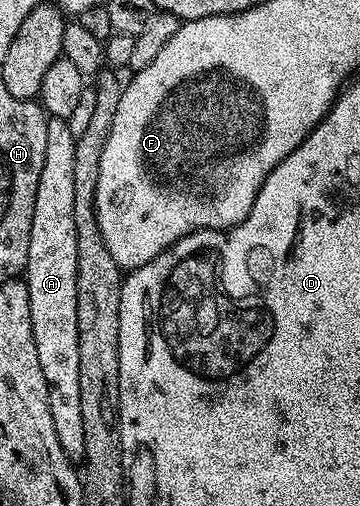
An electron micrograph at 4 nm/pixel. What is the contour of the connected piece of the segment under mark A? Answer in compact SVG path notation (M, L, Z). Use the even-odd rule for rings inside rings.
M48 118L45 129L45 165L41 165L41 181L37 181L37 201L33 209L33 229L29 229L29 257L25 268L25 282L29 289L29 313L33 321L33 341L37 341L37 361L41 361L41 373L45 373L45 385L49 389L49 413L53 413L53 429L57 429L57 441L65 449L68 459L82 460L85 456L85 428L81 425L81 349L77 345L77 229L73 217L73 153L77 136L69 129L66 119Z

